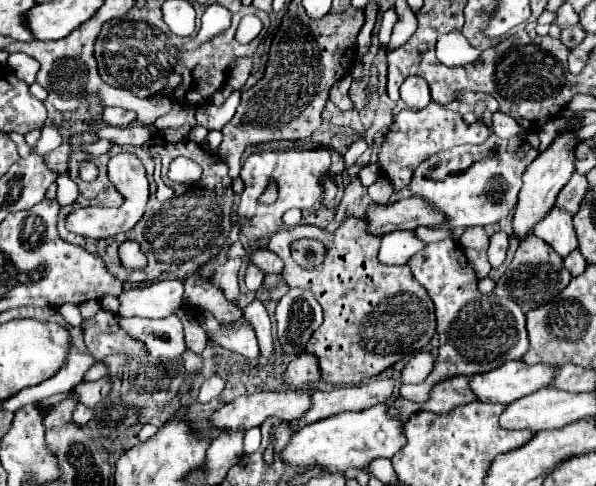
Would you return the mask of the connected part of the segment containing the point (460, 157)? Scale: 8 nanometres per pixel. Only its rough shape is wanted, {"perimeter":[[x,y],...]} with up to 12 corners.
{"perimeter":[[490,135],[426,159],[410,191],[450,229],[516,207],[538,149]]}

